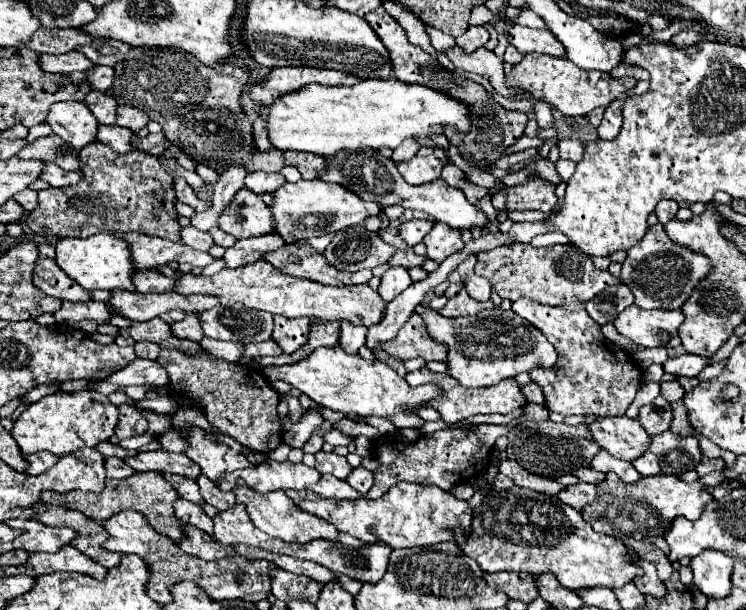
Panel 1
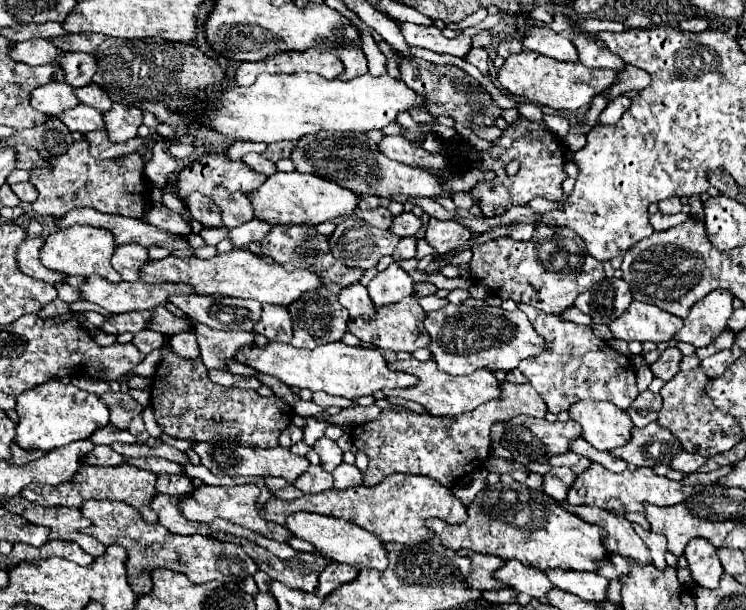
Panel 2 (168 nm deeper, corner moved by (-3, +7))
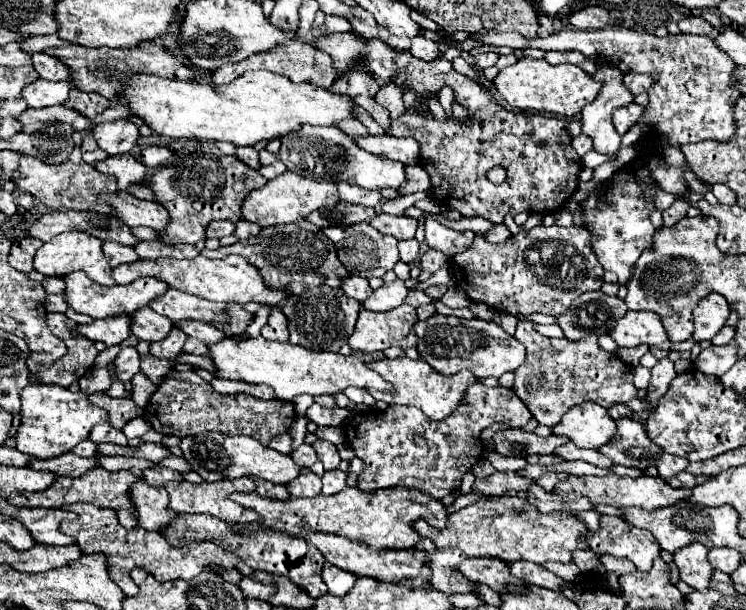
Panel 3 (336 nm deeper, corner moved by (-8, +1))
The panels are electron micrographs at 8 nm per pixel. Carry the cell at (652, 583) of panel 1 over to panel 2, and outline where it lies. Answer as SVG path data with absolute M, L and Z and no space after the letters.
M566 500L558 502L564 510L580 516L586 522L598 524L604 528L606 538L604 544L608 550L622 554L624 558L638 558L642 564L650 564L650 552L640 540L640 536L634 532L632 524L610 510L602 510L598 506L570 506Z

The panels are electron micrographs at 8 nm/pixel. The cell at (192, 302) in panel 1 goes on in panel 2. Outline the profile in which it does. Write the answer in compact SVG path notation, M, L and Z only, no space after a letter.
M98 274L88 276L78 290L82 300L98 304L110 314L122 314L132 310L152 310L158 304L166 304L168 296L172 294L190 294L188 284L172 284L172 282L148 284L142 280L112 284Z

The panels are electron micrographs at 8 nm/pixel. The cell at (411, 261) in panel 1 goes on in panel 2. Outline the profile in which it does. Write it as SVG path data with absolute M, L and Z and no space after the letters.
M400 238L396 250L392 252L394 260L404 260L404 258L412 258L416 254L416 238Z

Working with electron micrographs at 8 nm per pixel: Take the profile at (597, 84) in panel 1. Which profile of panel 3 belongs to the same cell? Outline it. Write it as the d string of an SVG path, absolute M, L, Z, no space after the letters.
M521 58L517 64L503 68L495 76L493 86L515 110L549 112L549 114L567 116L567 118L577 116L583 110L583 106L595 100L599 94L599 82L595 82L579 66L573 66L573 64L551 66L549 62L535 60L535 58Z

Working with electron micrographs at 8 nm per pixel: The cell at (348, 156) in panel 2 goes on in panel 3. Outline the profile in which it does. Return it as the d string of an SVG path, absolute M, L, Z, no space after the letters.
M303 126L297 134L291 134L283 138L281 150L279 150L279 160L293 170L299 176L309 176L315 178L317 182L347 182L351 186L359 186L365 190L383 190L383 188L401 188L407 182L405 176L405 166L401 162L385 160L375 154L369 154L361 146L355 144L351 136L347 136L343 130L335 126Z

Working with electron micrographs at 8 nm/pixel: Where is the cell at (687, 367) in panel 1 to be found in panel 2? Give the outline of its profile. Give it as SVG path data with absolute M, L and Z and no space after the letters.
M666 348L666 350L660 354L660 358L650 366L650 370L652 370L652 374L654 374L656 378L668 382L670 378L676 376L680 358L682 358L682 354L680 354L678 348Z

